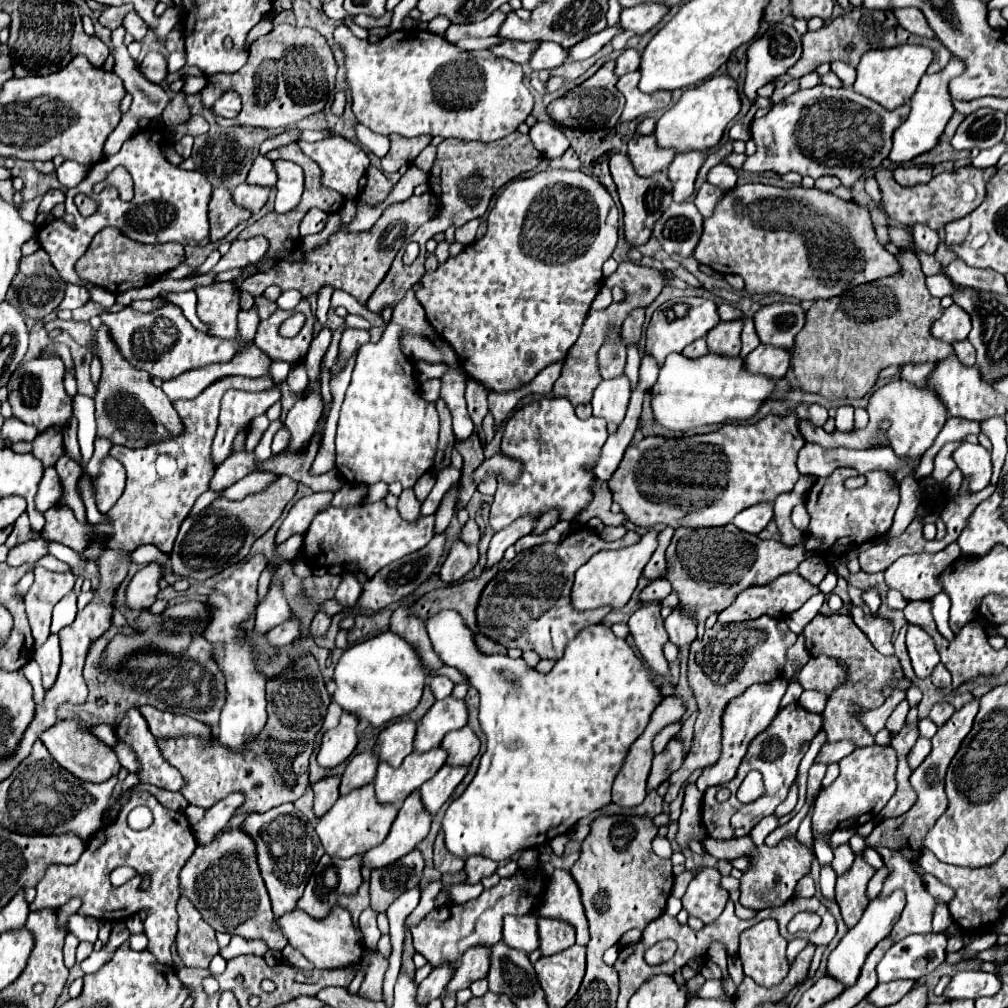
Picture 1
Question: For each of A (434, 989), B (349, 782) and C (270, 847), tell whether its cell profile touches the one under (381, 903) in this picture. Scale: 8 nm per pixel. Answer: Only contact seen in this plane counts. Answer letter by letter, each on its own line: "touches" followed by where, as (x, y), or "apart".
A: apart
B: apart
C: apart

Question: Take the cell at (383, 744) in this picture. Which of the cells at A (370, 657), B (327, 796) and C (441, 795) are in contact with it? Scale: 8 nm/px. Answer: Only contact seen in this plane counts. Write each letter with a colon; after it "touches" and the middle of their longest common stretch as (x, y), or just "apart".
A: touches (396, 720)
B: apart
C: apart

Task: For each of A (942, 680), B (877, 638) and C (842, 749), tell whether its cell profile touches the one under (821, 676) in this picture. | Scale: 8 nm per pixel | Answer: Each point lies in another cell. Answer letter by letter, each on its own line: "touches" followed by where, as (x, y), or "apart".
A: apart
B: apart
C: apart

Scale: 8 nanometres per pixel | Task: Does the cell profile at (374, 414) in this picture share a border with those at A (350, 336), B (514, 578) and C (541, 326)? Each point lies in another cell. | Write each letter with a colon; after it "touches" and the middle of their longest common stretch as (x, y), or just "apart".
A: touches (359, 349)
B: apart
C: touches (426, 315)

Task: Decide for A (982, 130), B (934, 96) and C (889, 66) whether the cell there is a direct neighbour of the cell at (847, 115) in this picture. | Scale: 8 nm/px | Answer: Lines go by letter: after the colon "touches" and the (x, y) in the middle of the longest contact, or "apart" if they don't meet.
A: apart
B: touches (895, 130)
C: touches (875, 101)

